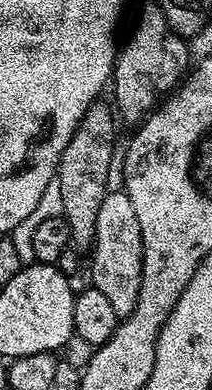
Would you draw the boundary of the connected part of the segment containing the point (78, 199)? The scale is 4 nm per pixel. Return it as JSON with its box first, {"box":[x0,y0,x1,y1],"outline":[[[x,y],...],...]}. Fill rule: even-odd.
{"box":[57,103,117,254],"outline":[[[93,103],[85,110],[77,130],[73,130],[73,138],[69,138],[69,146],[65,146],[59,159],[57,178],[61,182],[62,217],[69,226],[71,244],[80,254],[86,253],[95,240],[97,210],[101,210],[103,197],[108,193],[109,162],[117,147],[114,142],[117,116],[110,103],[103,103]]]}

